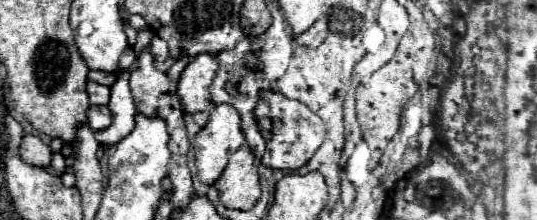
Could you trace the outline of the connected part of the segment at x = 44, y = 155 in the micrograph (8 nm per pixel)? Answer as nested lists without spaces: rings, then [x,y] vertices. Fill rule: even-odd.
[[[24,135],[22,143],[20,143],[20,159],[28,165],[48,167],[50,159],[52,159],[52,151],[36,135]]]

